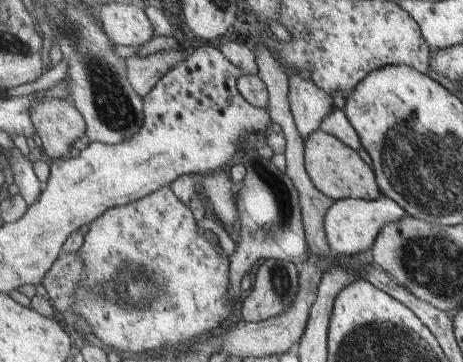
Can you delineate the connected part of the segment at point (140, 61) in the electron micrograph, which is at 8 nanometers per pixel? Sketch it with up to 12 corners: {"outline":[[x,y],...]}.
{"outline":[[177,49],[163,56],[131,57],[131,84],[146,97],[182,59]]}

